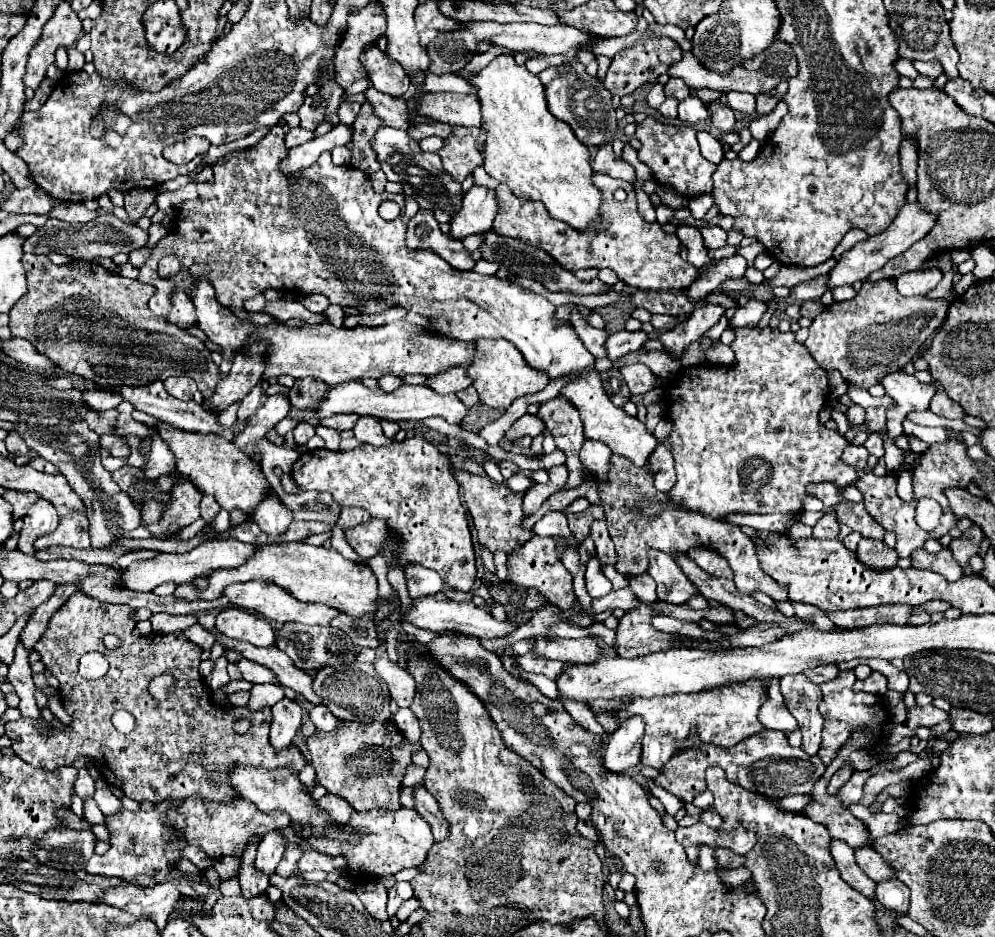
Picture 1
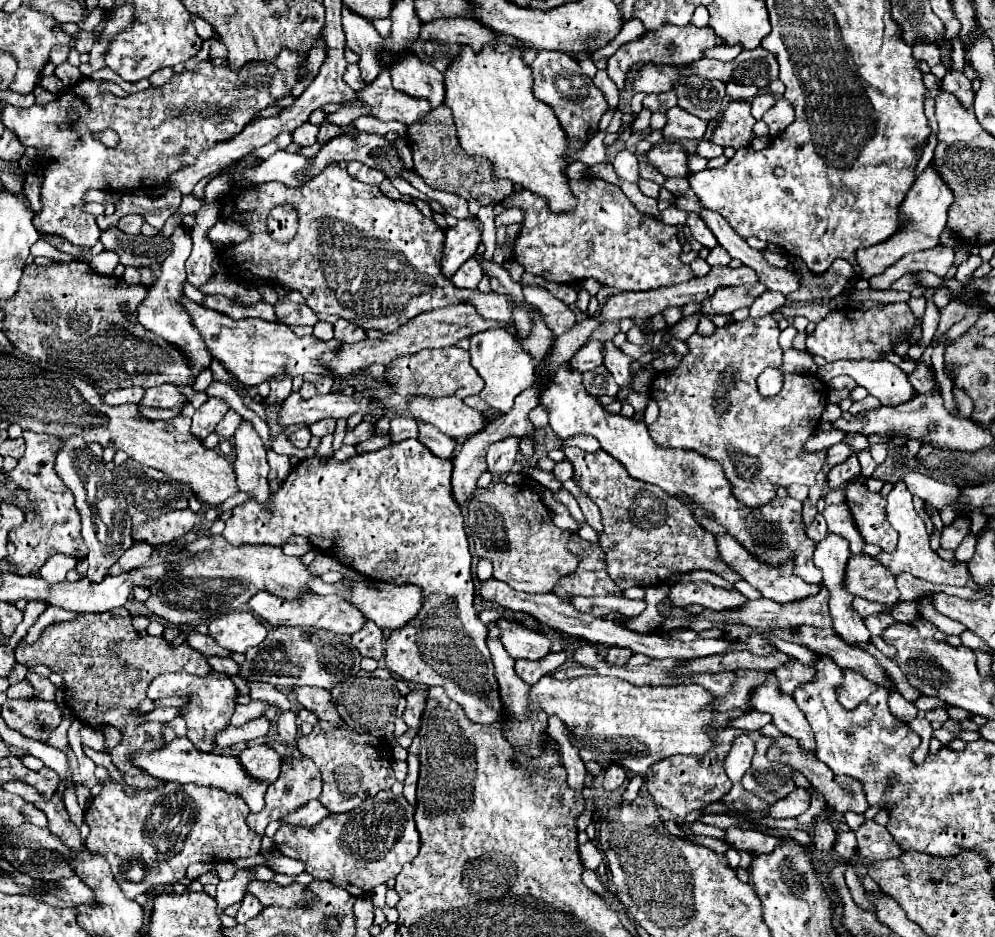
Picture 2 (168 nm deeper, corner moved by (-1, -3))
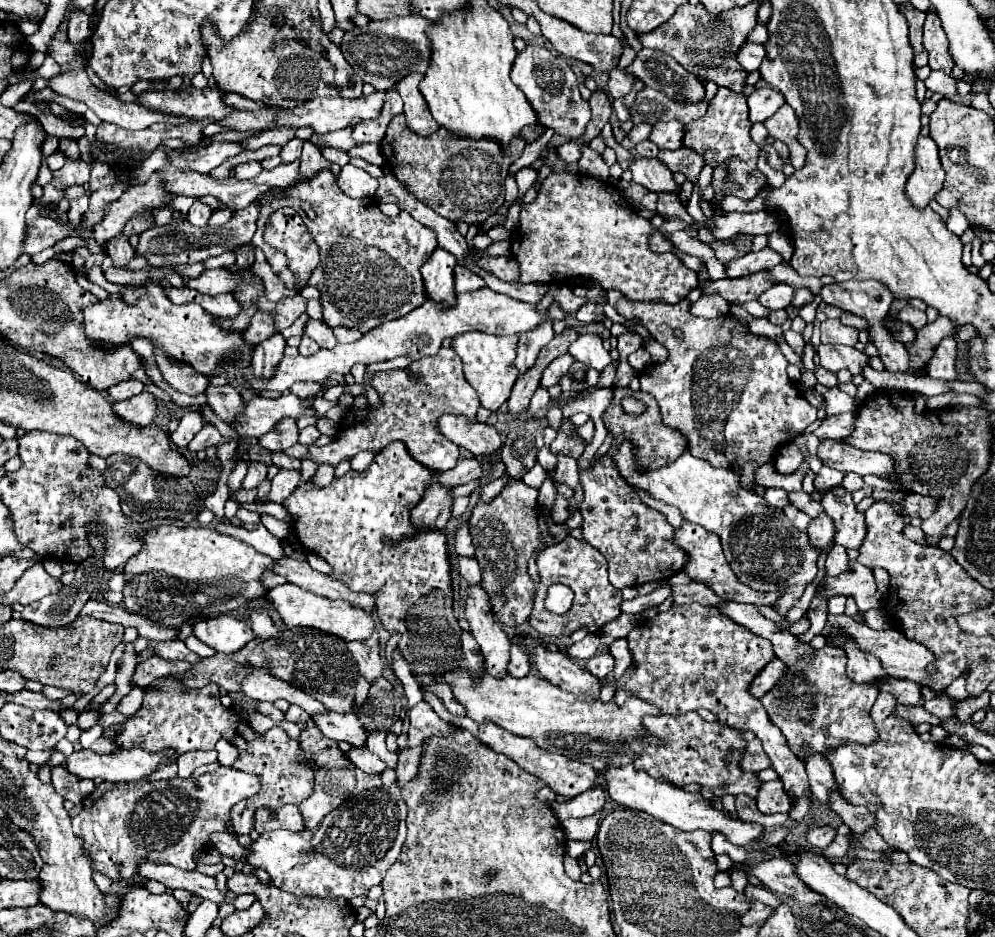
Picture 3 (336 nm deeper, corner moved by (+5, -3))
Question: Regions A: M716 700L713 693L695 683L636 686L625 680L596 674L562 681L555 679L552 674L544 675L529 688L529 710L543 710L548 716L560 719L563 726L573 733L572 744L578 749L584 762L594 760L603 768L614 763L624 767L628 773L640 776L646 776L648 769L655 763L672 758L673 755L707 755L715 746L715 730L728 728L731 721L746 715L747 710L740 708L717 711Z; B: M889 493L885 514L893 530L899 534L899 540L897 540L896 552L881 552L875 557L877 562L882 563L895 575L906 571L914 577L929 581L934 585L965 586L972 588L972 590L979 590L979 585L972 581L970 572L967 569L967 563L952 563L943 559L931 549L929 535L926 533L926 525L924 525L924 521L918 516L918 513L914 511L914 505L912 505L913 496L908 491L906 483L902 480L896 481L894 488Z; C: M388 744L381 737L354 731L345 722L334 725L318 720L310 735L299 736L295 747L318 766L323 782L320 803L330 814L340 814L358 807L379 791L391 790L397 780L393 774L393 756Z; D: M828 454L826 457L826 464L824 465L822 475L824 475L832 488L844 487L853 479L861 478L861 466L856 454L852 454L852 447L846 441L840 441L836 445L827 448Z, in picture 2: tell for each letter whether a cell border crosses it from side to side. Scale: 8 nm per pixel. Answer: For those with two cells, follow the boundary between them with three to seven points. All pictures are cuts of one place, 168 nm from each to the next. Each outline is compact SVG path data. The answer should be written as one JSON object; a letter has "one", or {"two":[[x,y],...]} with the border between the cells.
{"A":"one","B":"one","C":"one","D":{"two":[[851,454],[843,461],[838,462],[824,475]]}}

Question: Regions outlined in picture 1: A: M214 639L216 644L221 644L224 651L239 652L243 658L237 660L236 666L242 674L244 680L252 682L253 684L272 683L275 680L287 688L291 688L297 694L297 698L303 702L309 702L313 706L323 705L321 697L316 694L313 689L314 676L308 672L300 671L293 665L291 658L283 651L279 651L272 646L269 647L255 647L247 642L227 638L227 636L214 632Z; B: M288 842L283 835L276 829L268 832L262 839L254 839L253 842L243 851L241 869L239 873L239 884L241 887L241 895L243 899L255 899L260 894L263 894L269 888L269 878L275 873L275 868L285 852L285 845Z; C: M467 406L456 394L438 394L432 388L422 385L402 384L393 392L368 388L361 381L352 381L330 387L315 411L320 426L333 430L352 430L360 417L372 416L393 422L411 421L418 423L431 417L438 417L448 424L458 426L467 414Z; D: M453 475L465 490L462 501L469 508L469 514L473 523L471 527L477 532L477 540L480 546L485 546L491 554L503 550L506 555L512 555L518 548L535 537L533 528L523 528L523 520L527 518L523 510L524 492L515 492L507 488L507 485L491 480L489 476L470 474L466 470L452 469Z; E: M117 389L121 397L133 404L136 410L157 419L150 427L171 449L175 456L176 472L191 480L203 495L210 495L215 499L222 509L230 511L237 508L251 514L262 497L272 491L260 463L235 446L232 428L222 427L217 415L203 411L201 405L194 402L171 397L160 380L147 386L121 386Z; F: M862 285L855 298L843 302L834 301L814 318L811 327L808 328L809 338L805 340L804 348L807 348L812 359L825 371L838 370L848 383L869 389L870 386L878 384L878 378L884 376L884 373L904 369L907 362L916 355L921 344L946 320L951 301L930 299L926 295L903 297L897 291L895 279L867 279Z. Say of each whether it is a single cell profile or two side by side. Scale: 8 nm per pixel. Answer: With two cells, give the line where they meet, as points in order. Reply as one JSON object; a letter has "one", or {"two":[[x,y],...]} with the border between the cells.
{"A":{"two":[[242,658],[255,661],[265,667],[277,679]]},"B":{"two":[[260,839],[255,849],[255,855],[251,860],[251,867],[267,877]]},"C":{"two":[[360,416],[336,413],[319,419]]},"D":"one","E":{"two":[[157,420],[166,421],[183,430],[216,432],[233,441]]},"F":"one"}

